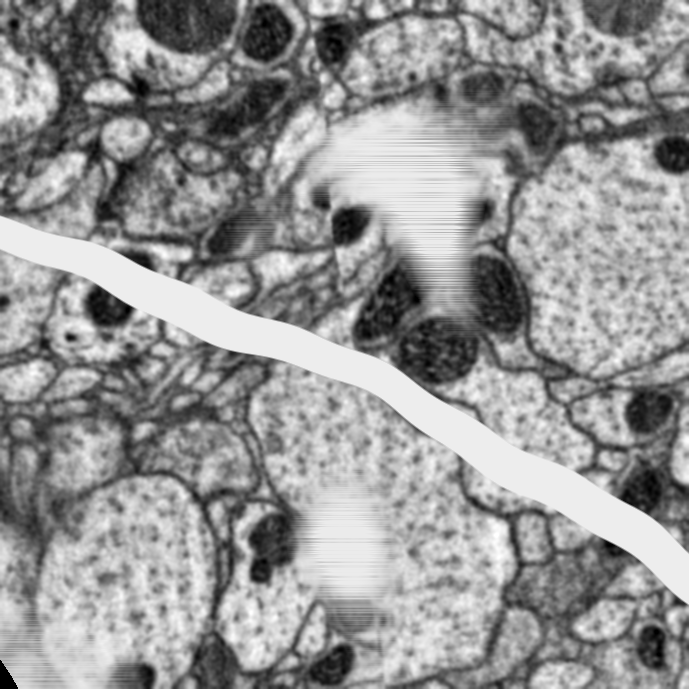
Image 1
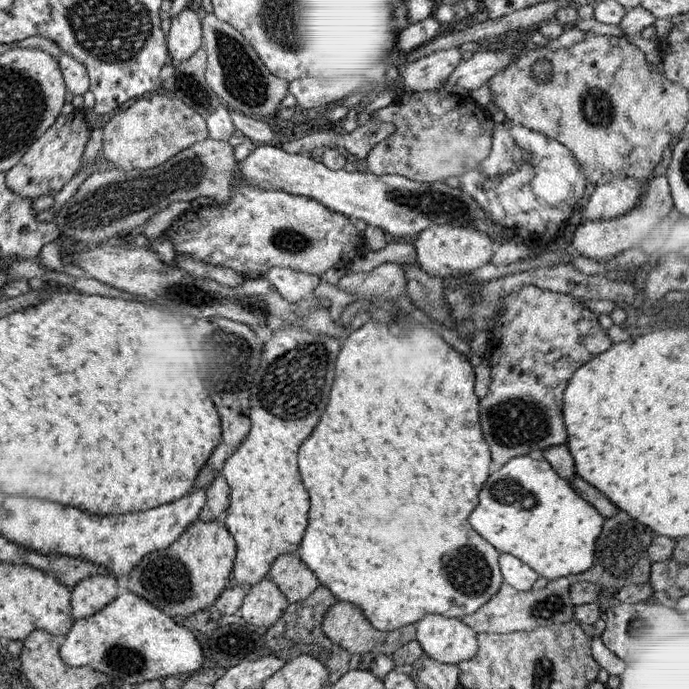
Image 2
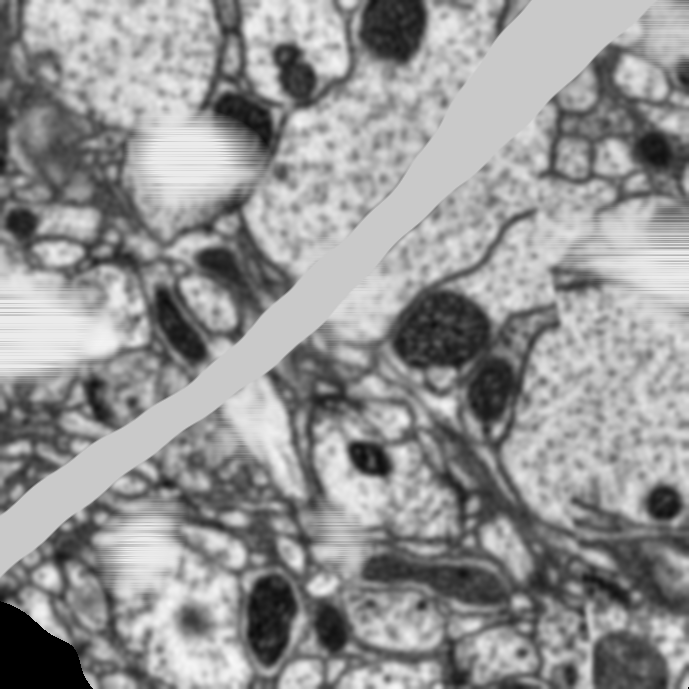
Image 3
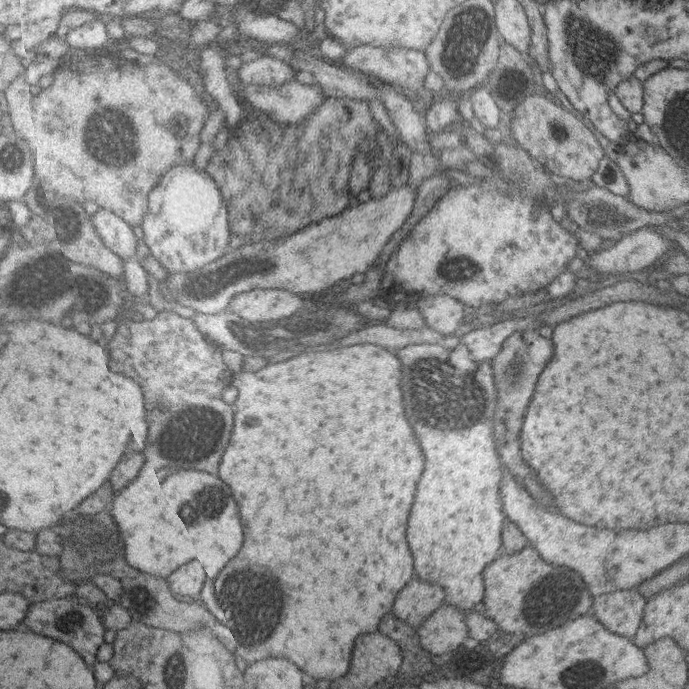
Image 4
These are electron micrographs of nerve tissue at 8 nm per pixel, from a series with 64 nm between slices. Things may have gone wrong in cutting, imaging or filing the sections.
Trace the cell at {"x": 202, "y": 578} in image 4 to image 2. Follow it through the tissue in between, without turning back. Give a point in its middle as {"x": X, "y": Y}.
{"x": 517, "y": 574}

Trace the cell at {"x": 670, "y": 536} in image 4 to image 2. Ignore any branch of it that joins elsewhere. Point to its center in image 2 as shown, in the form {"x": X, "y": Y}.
{"x": 120, "y": 543}

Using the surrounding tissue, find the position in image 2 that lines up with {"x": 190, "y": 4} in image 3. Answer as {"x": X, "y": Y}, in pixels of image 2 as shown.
{"x": 629, "y": 481}

